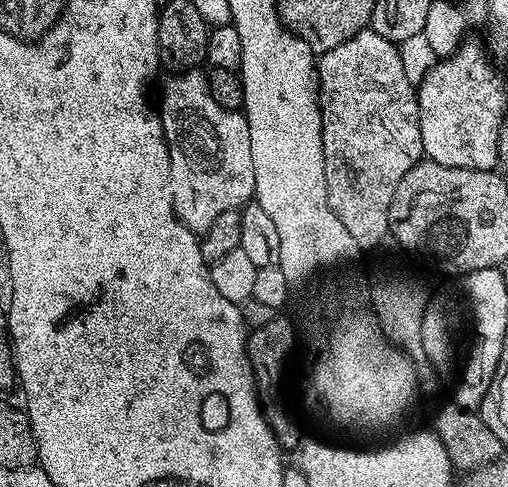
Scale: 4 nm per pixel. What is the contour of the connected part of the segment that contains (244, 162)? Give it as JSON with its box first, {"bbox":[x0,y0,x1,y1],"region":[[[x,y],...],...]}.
{"bbox":[159,71,255,234],"region":[[[177,71],[172,75],[173,78],[166,83],[161,89],[161,105],[159,104],[159,112],[161,114],[161,122],[163,123],[163,135],[167,143],[167,151],[169,152],[169,162],[171,163],[171,195],[173,196],[173,210],[178,221],[182,221],[184,225],[195,234],[202,234],[207,231],[207,227],[211,227],[211,223],[215,223],[218,215],[223,215],[223,211],[231,211],[232,209],[240,210],[241,206],[248,205],[255,197],[255,167],[251,163],[251,131],[247,131],[247,119],[244,112],[236,109],[228,109],[227,107],[219,107],[219,103],[215,103],[215,99],[211,96],[211,87],[209,86],[209,78],[201,71]]]}

